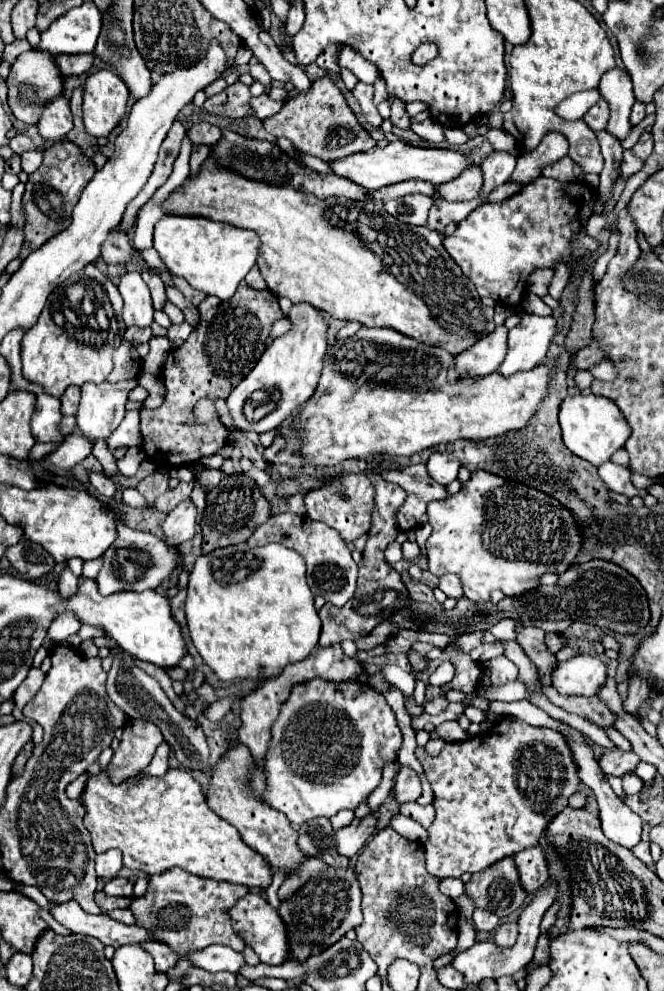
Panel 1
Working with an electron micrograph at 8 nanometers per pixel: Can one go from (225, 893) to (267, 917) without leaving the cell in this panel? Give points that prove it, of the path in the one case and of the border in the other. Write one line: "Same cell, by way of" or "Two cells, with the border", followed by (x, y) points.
Two cells, with the border (245, 945), (244, 940), (232, 927), (229, 912), (250, 891)

